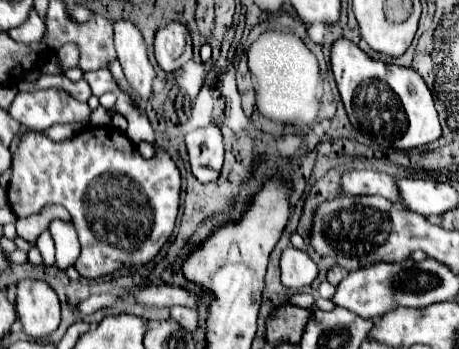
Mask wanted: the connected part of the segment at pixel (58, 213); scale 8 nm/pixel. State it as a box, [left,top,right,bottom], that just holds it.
[17,205,71,243]

